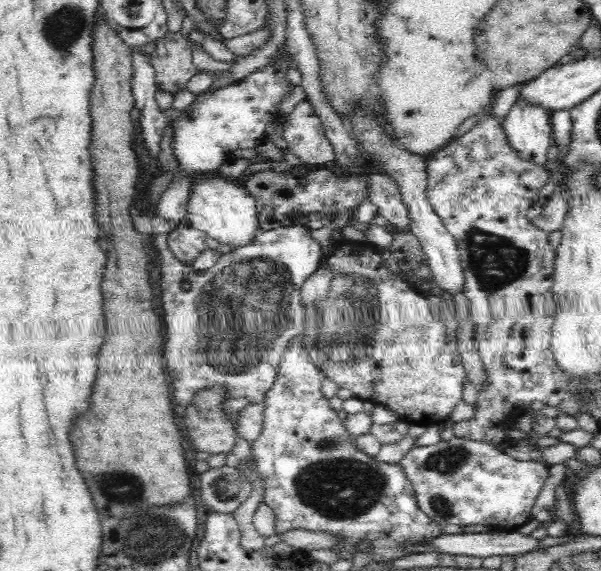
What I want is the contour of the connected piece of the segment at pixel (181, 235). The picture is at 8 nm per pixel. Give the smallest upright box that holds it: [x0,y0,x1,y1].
[167,225,207,266]

